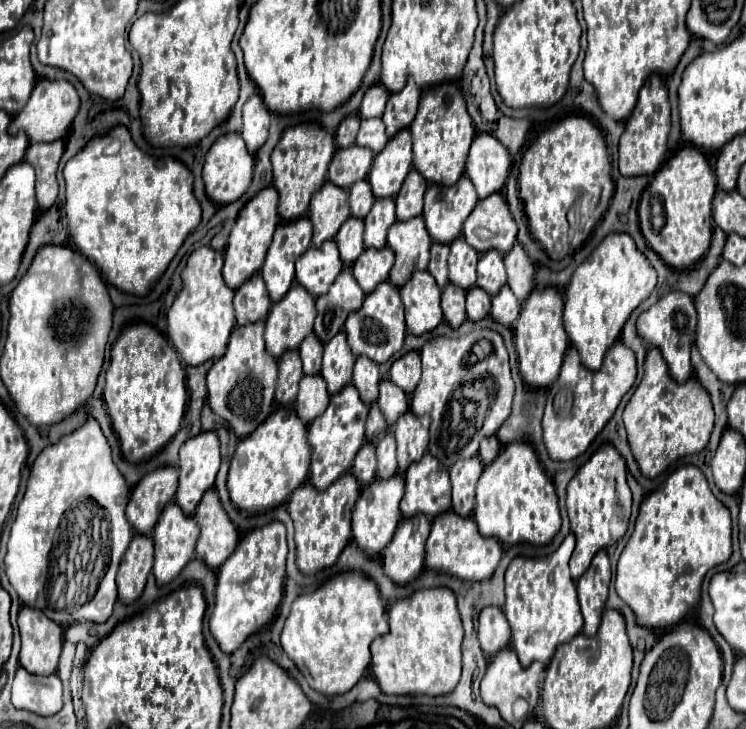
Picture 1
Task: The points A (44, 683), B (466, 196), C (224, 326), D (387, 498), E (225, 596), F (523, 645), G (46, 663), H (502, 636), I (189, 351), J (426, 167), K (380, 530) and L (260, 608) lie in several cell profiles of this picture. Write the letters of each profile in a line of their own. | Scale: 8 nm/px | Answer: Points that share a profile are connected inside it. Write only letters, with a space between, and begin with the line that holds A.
A
B
C I
D K
E L
F
G
H
J

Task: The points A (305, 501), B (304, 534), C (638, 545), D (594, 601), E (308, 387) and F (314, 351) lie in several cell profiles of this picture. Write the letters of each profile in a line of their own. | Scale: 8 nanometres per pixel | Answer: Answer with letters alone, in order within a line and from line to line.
A B
C
D
E
F

